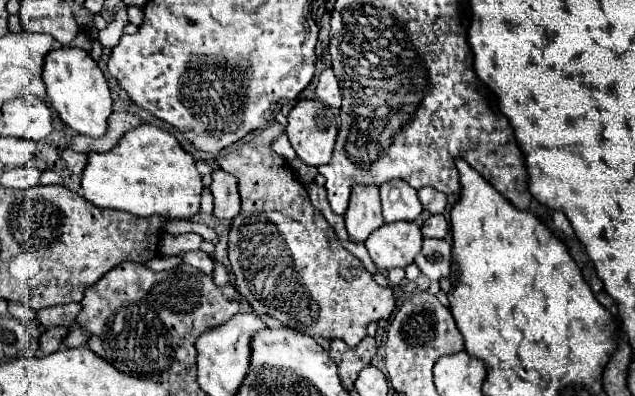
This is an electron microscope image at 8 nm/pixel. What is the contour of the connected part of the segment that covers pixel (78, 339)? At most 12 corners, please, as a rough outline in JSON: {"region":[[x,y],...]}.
{"region":[[81,327],[69,329],[63,347],[83,347],[89,331]]}

